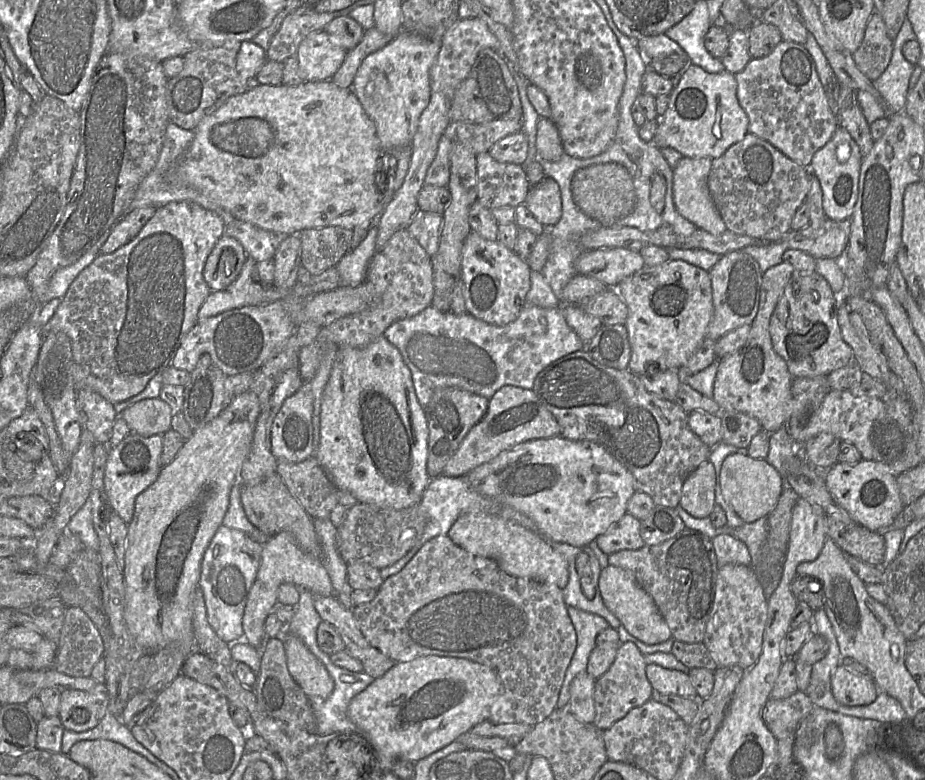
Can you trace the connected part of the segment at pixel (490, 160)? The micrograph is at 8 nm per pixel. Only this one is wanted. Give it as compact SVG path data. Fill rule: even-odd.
M489 152L476 155L477 200L489 209L524 204L530 183L523 166L495 160Z

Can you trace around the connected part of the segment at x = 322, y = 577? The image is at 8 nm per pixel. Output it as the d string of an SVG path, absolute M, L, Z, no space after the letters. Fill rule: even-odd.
M281 531L270 537L263 545L257 576L248 594L244 609L242 618L243 640L258 650L262 650L267 639L264 623L267 616L278 605L277 591L279 586L284 583L303 587L313 595L331 596L334 594L331 579L320 559L305 553L297 544L294 536L287 531Z

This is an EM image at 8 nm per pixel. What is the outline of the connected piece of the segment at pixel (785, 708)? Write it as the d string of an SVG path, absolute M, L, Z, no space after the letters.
M796 691L785 699L770 698L763 709L762 718L778 740L795 734L801 721L813 708L814 705L806 693Z

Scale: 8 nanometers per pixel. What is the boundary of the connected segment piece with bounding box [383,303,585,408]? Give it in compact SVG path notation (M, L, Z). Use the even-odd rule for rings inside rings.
M525 303L518 317L504 326L486 323L470 314L440 312L431 305L416 316L392 323L383 336L399 350L411 372L416 397L423 408L436 390L446 387L469 391L488 400L503 386L531 390L536 377L546 367L569 354L585 349L585 343L567 324L563 305L541 308Z

